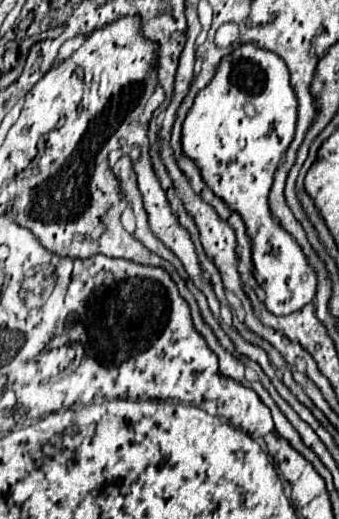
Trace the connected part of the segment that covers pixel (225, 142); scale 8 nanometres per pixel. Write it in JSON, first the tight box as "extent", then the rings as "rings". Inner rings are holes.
{"extent":[182,43,316,315],"rings":[[[242,43],[224,55],[218,63],[218,69],[208,83],[194,97],[194,103],[182,123],[182,153],[194,161],[200,169],[204,183],[220,197],[228,209],[236,211],[252,243],[252,265],[254,279],[264,291],[264,305],[274,315],[288,315],[302,309],[312,301],[316,291],[316,273],[306,263],[296,241],[274,221],[268,209],[268,191],[272,187],[274,171],[294,137],[296,127],[296,95],[288,81],[290,73],[286,63],[272,51],[264,51],[254,43]],[[246,103],[252,103],[252,111],[246,109]]]}

